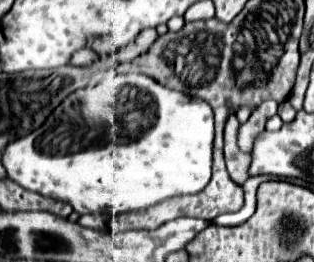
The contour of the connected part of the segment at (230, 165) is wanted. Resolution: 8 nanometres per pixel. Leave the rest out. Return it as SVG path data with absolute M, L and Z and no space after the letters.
M231 115L225 125L225 161L227 161L227 171L231 179L237 183L245 183L249 179L251 155L239 151L237 129L239 129L239 121L235 115Z

